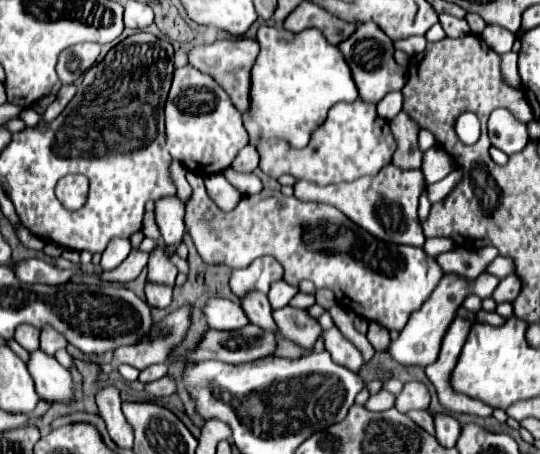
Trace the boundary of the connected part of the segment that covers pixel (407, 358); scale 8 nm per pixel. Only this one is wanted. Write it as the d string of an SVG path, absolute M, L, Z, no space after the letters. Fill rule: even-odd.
M487 272L479 275L475 283L467 283L467 281L459 279L457 275L445 275L441 279L439 287L433 291L433 295L427 299L427 303L423 303L423 307L419 311L411 313L405 329L399 333L399 337L395 341L391 341L387 353L401 365L419 365L419 367L431 365L439 355L441 339L443 339L447 327L451 325L451 321L455 319L455 311L463 303L463 299L469 293L475 293L481 299L490 298L497 285L499 285L499 277Z

